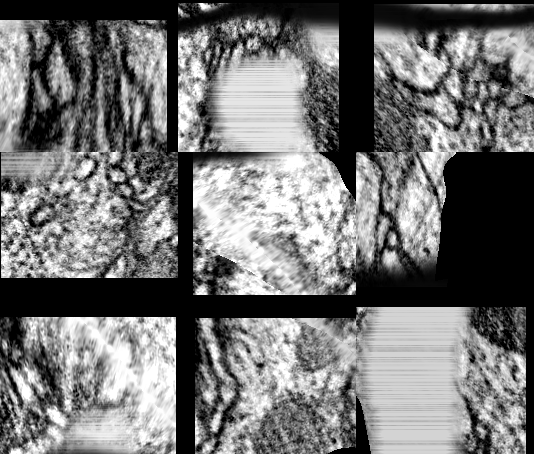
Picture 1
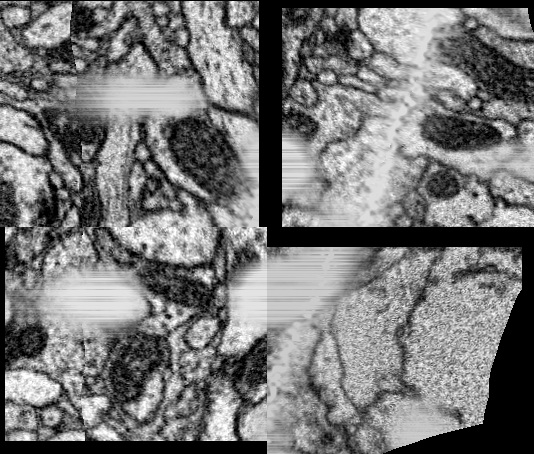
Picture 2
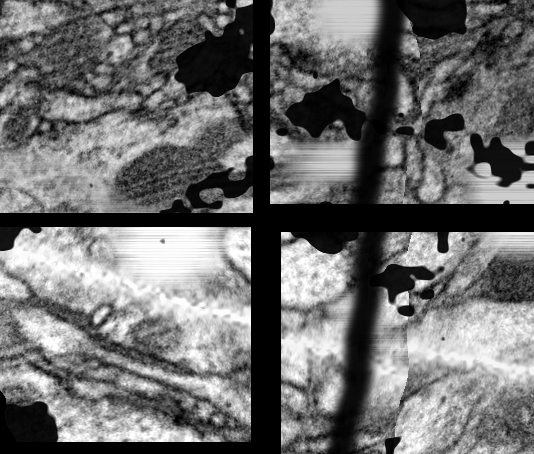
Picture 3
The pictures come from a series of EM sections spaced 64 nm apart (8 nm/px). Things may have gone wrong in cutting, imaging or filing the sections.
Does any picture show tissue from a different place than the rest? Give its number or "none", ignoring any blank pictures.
2

